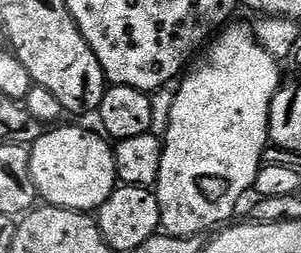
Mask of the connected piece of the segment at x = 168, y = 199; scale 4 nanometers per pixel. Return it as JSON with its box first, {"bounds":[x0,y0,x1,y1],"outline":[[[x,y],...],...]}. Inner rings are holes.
{"bounds":[154,24,282,237],"outline":[[[229,24],[215,34],[199,60],[183,74],[180,90],[177,88],[172,98],[168,129],[162,138],[162,167],[154,186],[160,208],[160,228],[171,237],[198,237],[207,234],[207,229],[215,230],[231,222],[236,204],[247,189],[249,192],[255,186],[264,151],[270,145],[268,116],[282,84],[282,73],[280,77],[277,58],[271,57],[266,47],[258,43],[255,32],[249,26],[247,29],[236,24]]]}

